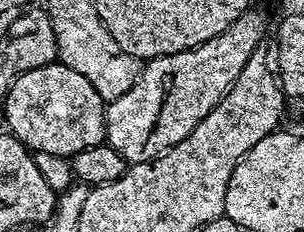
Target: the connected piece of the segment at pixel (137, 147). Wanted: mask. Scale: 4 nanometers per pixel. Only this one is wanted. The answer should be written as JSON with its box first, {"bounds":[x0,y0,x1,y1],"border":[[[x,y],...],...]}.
{"bounds":[105,55,169,164],"border":[[[169,55],[148,60],[139,71],[138,79],[130,87],[129,92],[110,100],[105,107],[105,143],[121,153],[127,164],[141,163],[147,159],[149,133],[153,133],[153,125],[157,125],[157,117],[161,113],[161,105],[165,105],[165,89],[167,85],[167,65]]]}

